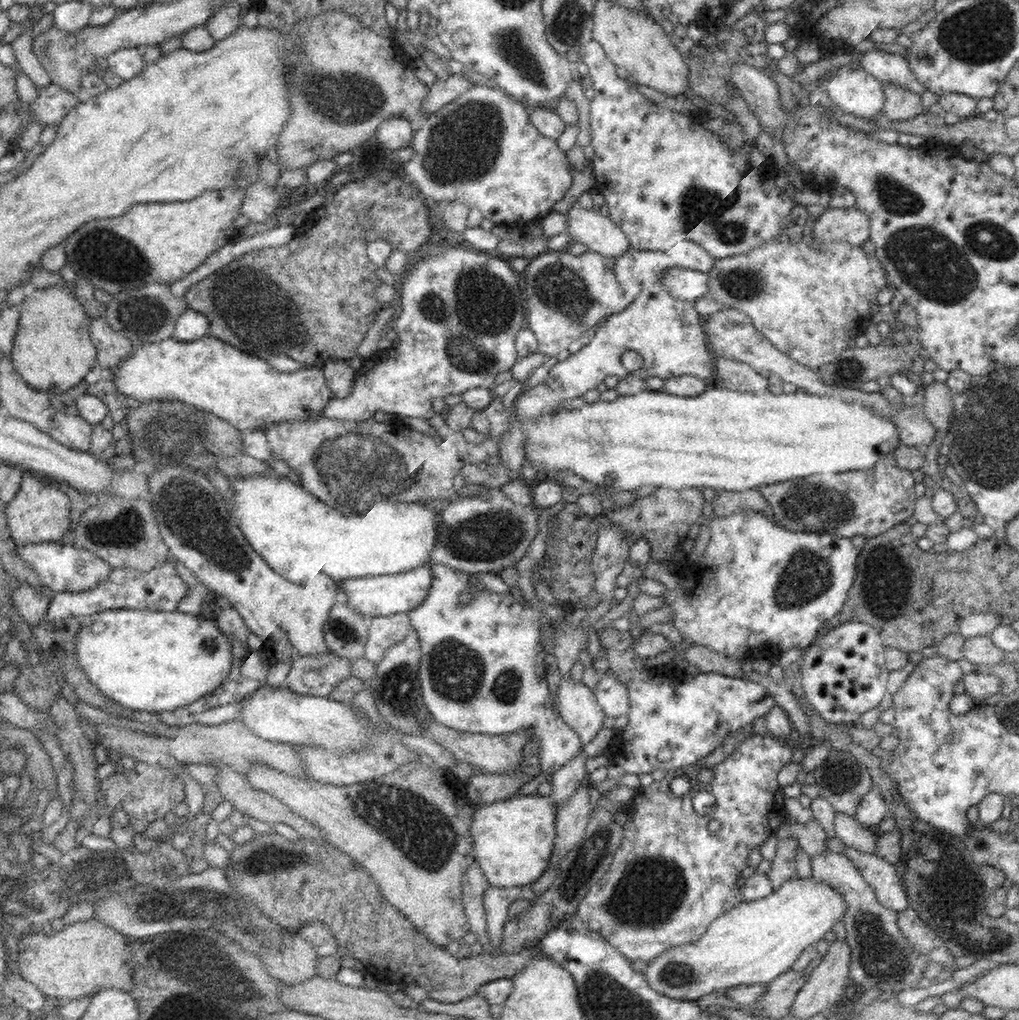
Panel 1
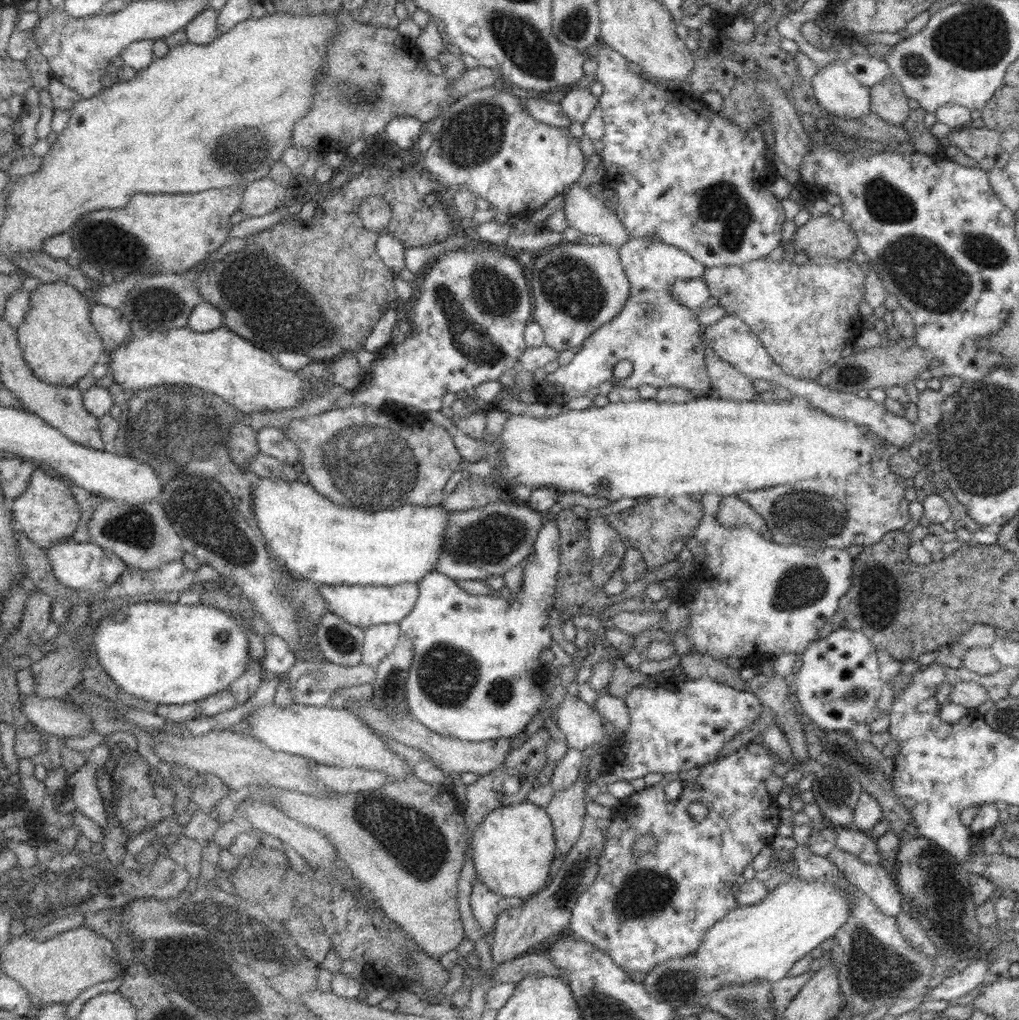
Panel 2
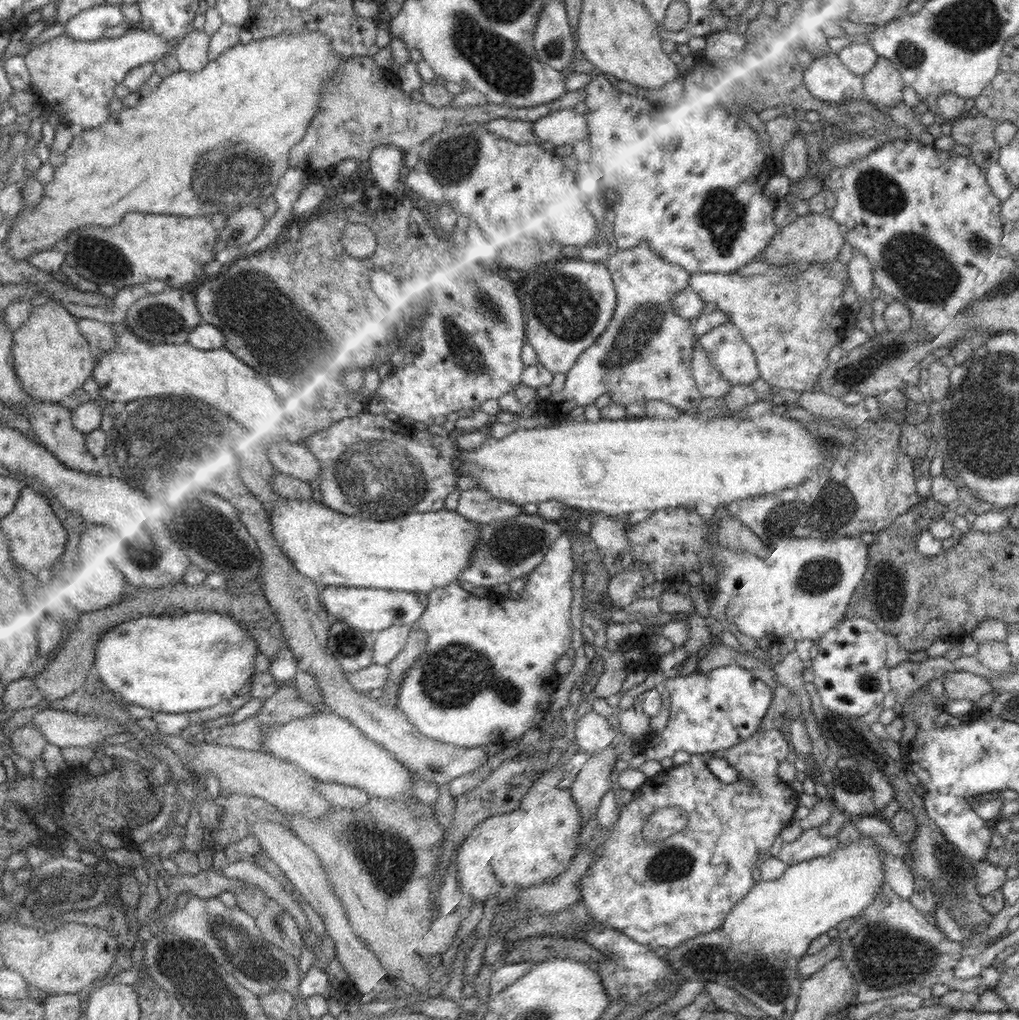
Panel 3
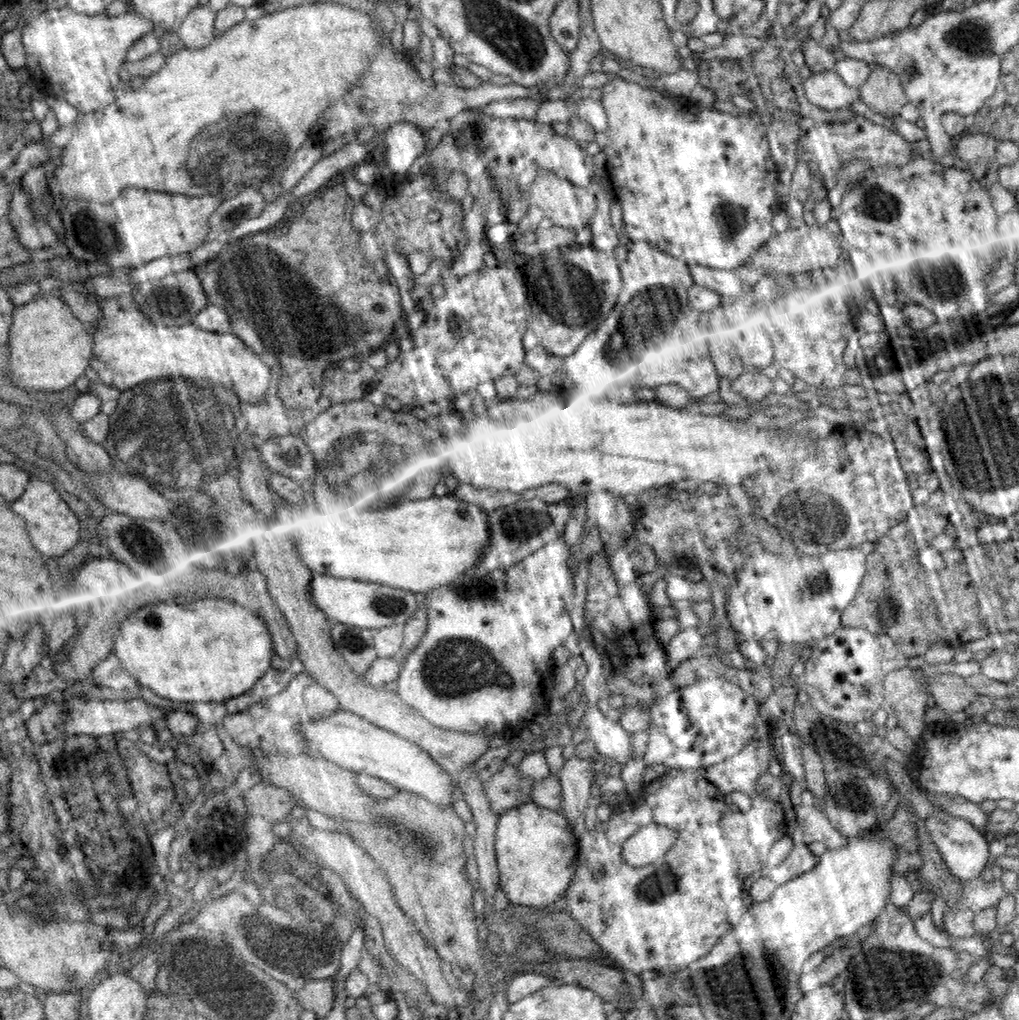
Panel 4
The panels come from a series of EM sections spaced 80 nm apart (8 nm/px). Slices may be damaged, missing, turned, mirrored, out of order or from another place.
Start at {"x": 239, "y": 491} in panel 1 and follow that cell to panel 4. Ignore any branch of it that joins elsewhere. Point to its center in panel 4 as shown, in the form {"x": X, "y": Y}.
{"x": 423, "y": 545}

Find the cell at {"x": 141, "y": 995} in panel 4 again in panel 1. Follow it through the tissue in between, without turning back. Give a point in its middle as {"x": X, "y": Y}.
{"x": 113, "y": 1015}

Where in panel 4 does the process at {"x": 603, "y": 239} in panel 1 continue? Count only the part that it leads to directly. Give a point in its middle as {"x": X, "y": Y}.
{"x": 569, "y": 207}

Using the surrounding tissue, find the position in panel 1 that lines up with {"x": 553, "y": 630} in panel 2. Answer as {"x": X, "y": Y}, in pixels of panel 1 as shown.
{"x": 561, "y": 622}

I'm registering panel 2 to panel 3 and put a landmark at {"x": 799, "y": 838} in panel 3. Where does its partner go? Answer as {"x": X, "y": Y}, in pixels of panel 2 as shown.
{"x": 783, "y": 857}

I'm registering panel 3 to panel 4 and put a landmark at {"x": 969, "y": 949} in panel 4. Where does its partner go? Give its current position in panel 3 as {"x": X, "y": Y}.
{"x": 974, "y": 935}

